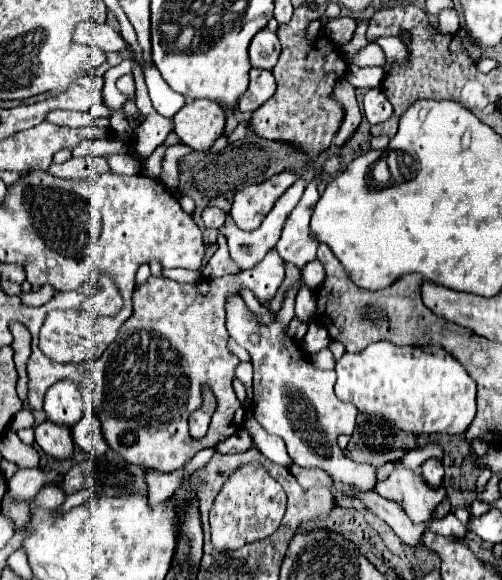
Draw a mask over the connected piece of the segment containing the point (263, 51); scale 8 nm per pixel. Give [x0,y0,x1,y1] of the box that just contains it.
[249,28,281,70]

